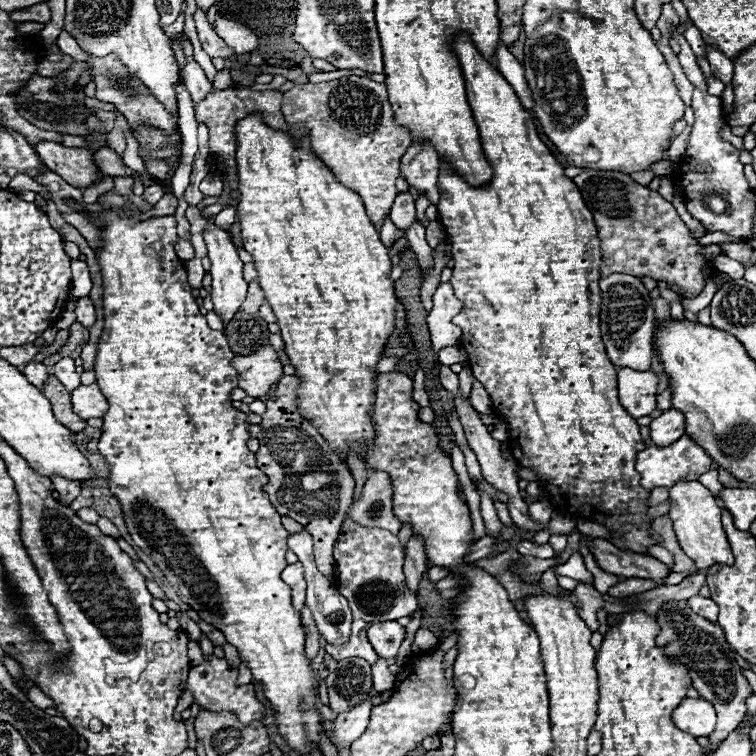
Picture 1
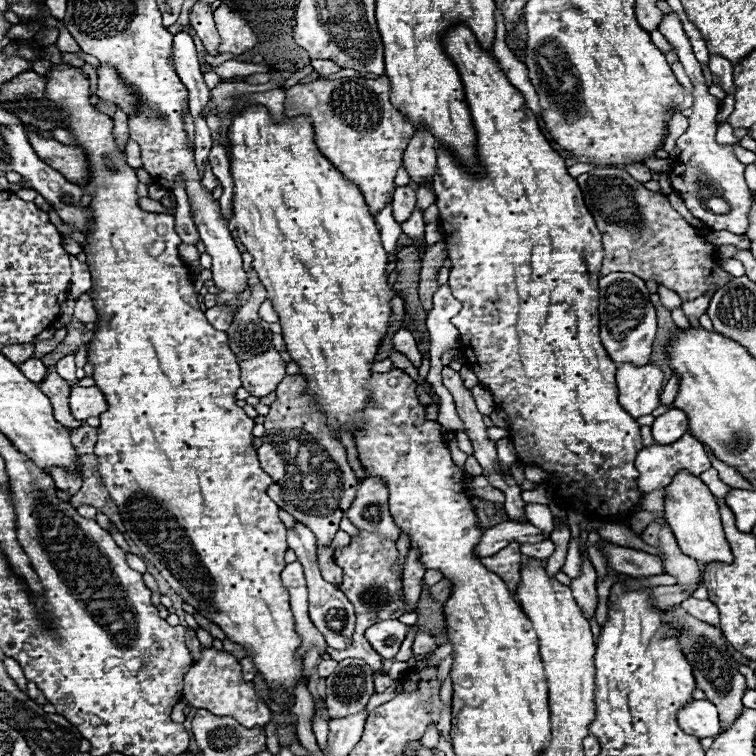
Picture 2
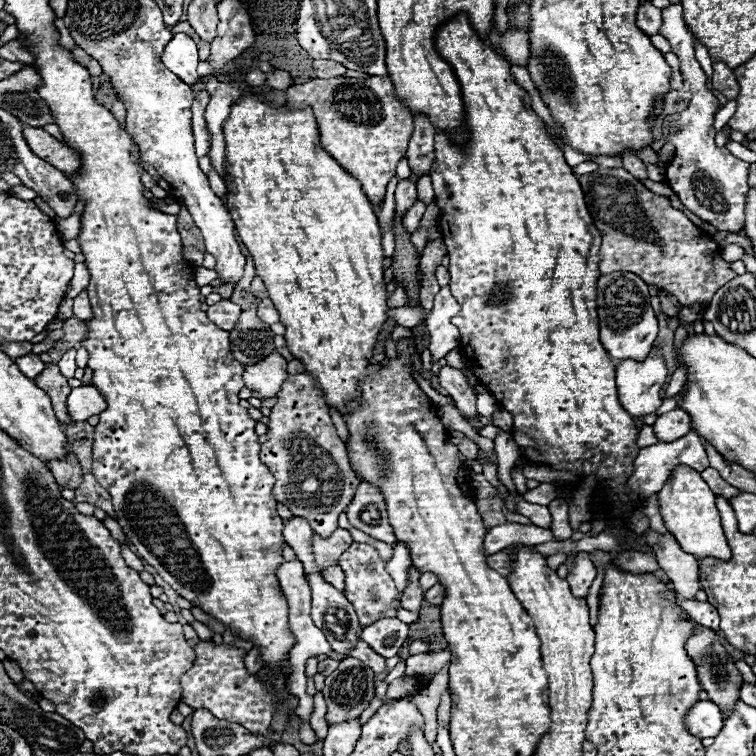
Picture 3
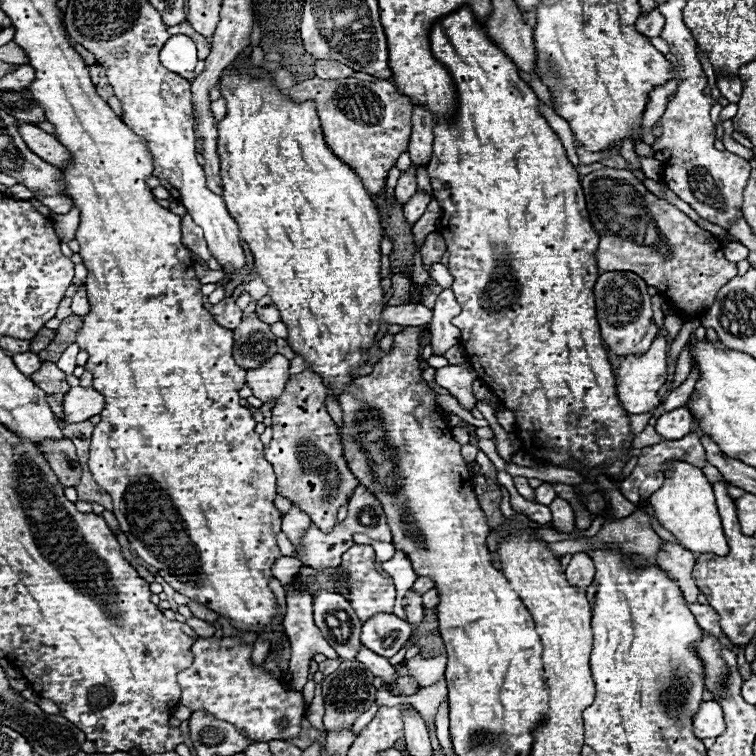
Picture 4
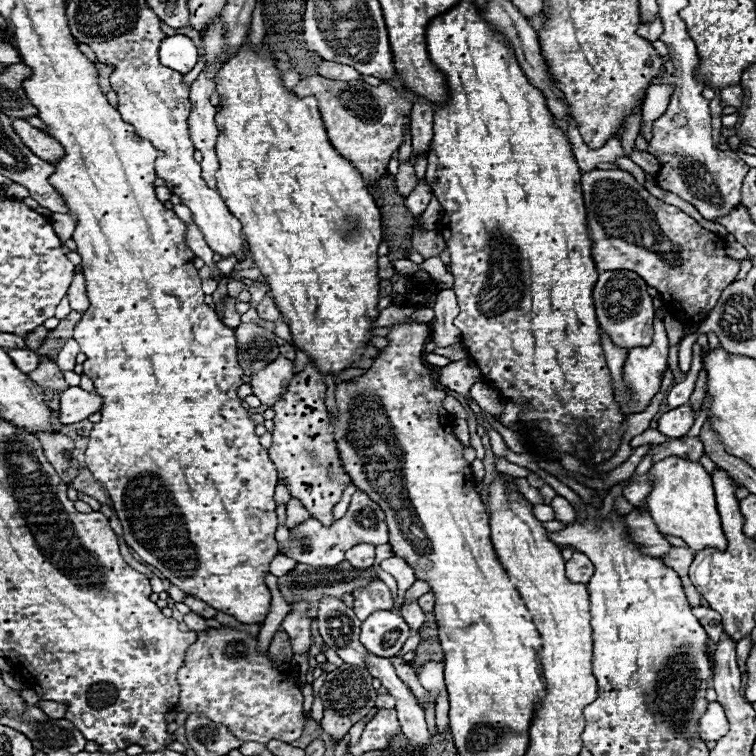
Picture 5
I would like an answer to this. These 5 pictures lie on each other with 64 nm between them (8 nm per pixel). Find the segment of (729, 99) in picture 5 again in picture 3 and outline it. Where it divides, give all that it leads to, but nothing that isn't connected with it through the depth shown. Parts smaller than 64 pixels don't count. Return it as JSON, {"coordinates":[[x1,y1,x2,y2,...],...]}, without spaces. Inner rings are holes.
{"coordinates":[[714,62,712,68,714,68,714,74,712,74,714,88,720,90,726,98,736,98,738,96,738,82,734,78,734,72,724,62]]}

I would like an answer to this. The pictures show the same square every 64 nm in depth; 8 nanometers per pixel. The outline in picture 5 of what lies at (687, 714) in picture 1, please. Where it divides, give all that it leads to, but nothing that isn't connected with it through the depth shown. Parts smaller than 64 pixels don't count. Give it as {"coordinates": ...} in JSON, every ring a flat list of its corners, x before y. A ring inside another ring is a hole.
{"coordinates":[[708,702,706,712,698,720,698,734,702,740,718,740,728,732,724,708,718,702]]}

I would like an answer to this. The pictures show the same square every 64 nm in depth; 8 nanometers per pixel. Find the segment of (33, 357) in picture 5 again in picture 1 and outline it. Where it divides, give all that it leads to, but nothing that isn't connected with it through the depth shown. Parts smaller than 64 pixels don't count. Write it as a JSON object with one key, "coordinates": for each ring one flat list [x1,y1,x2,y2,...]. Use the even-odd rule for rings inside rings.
{"coordinates":[[30,362,30,364,26,364,26,368,24,368,24,376,30,380,30,384,34,384,36,388,44,388,46,386,46,378,50,376,48,374,48,370,46,370,46,366,44,364,40,364,40,362]]}

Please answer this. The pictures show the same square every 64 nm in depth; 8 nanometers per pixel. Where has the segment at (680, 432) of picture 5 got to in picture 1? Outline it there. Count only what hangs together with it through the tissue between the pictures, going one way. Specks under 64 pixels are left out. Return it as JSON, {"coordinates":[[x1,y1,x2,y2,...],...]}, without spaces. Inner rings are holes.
{"coordinates":[[674,408,662,412,650,424,650,438,656,446,670,446,680,436,684,436,684,414]]}

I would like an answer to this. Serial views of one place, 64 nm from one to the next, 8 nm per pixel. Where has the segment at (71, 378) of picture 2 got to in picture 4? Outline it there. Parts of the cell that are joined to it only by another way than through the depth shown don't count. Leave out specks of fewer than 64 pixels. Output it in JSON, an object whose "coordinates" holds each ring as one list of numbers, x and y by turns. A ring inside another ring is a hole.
{"coordinates":[[70,344,64,352,62,352,62,356,60,356,60,360,56,362,58,364,58,368,64,372,64,374,72,374,74,372,74,368,76,368,76,354,80,352,80,348,78,348,78,344]]}

